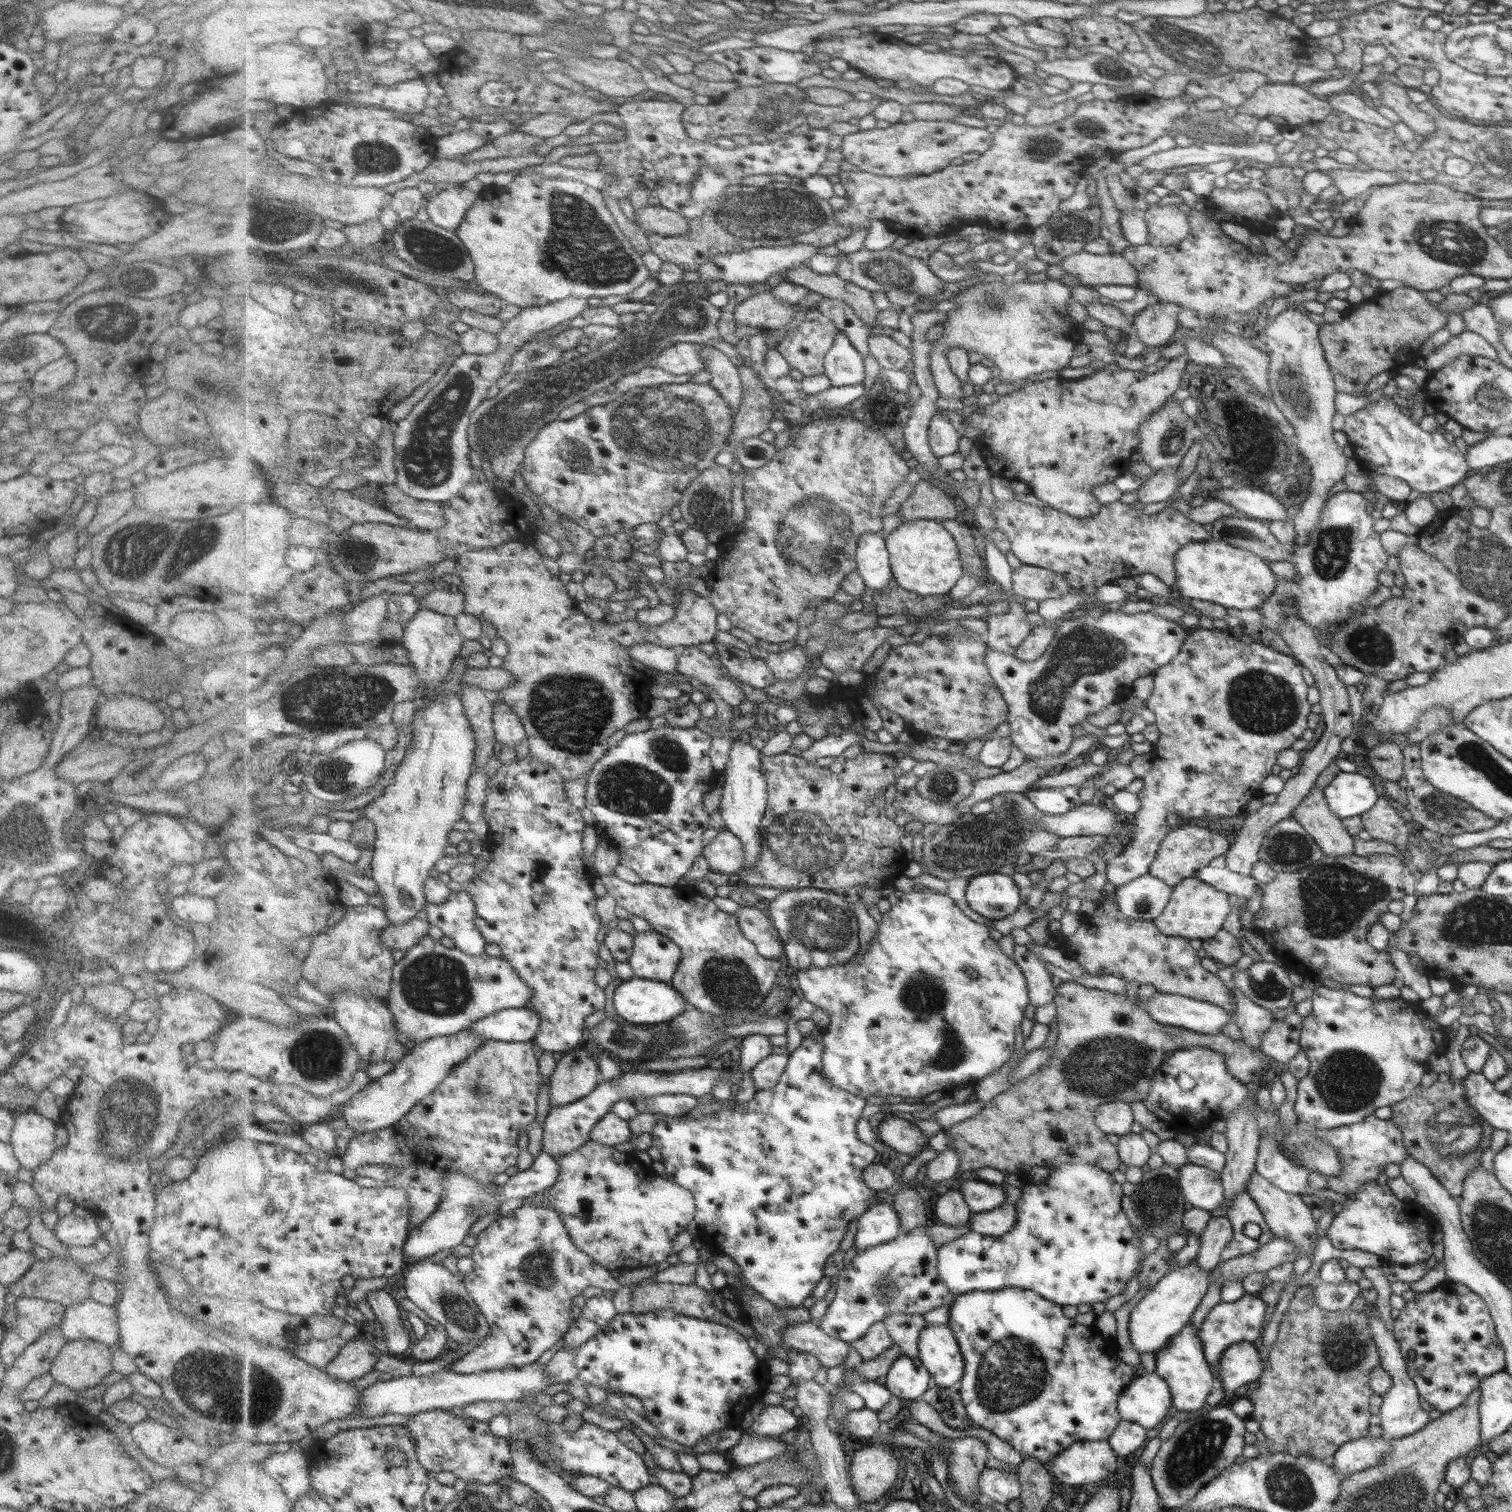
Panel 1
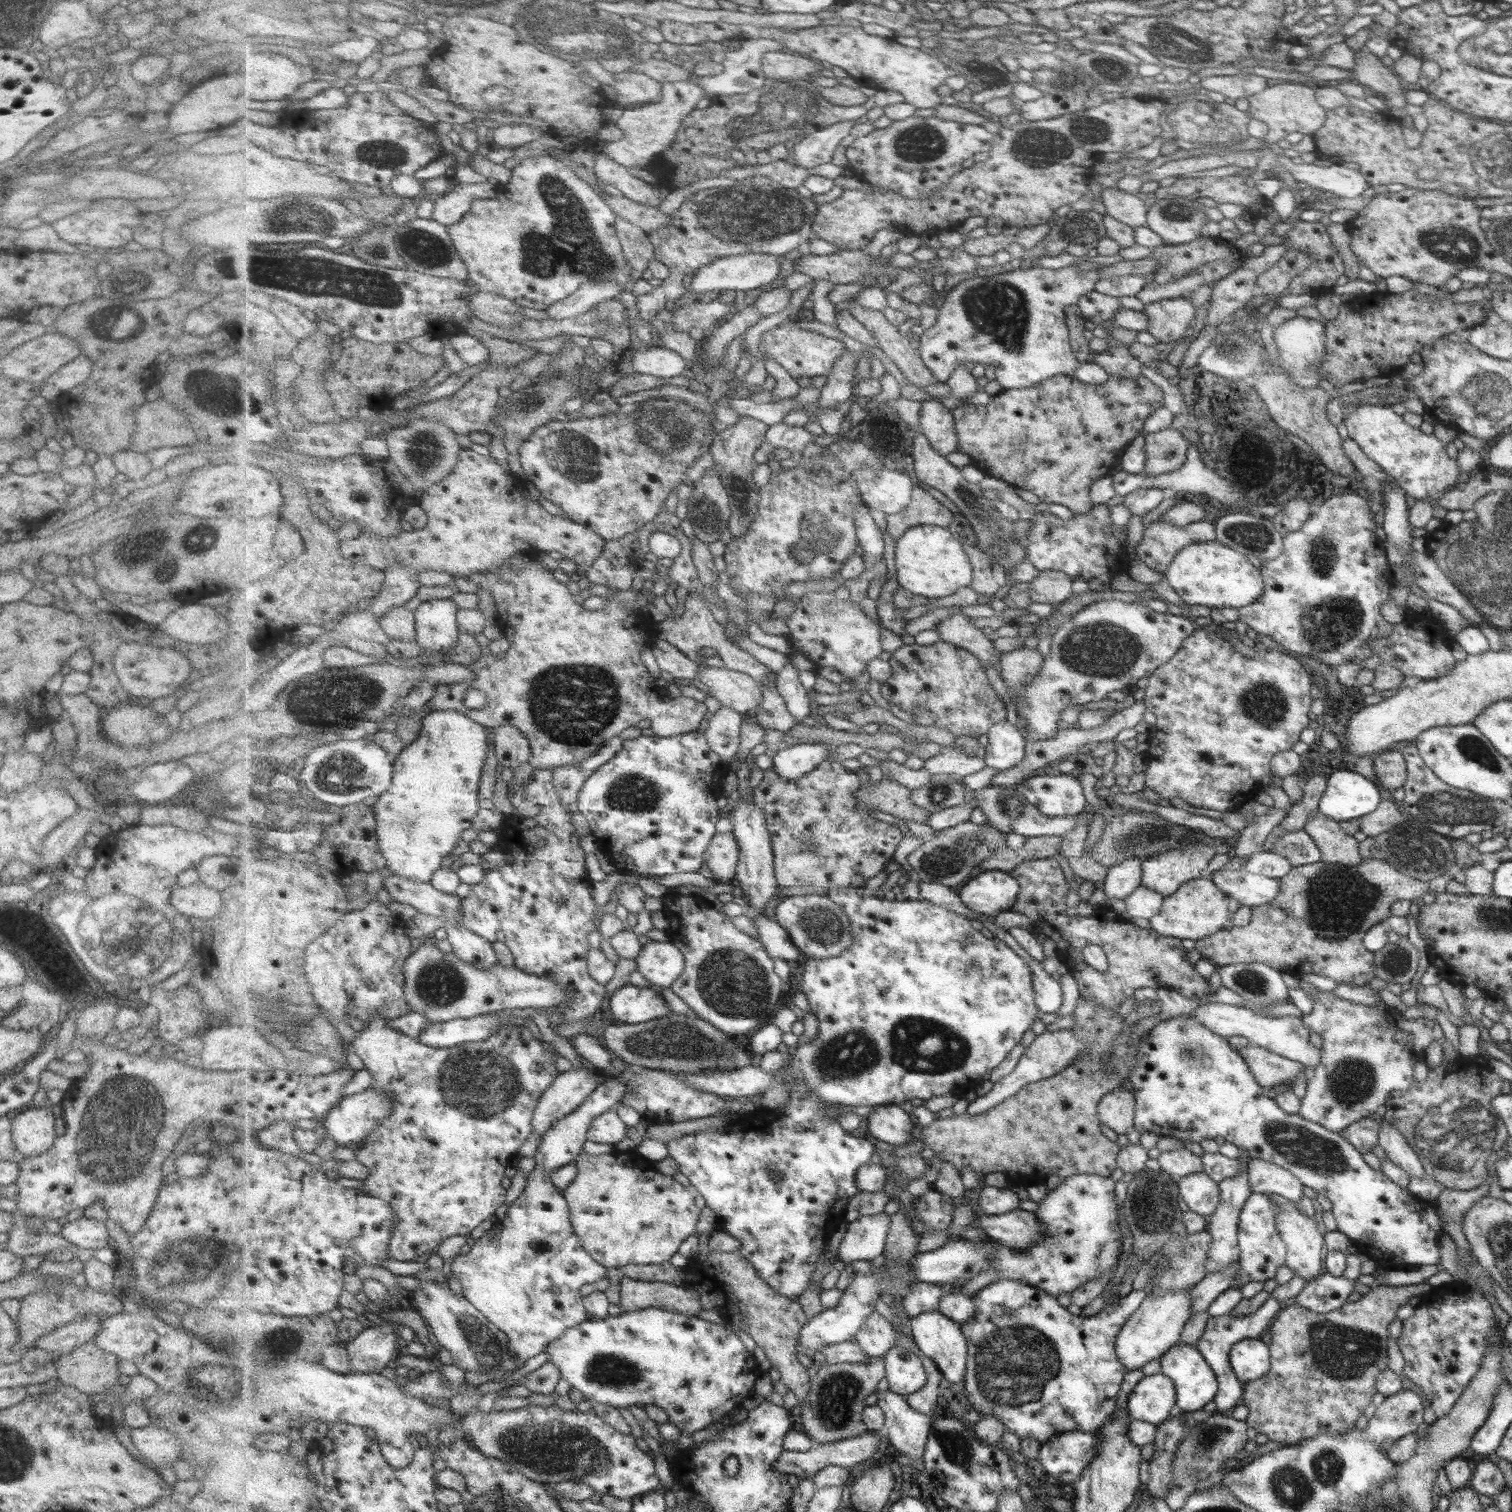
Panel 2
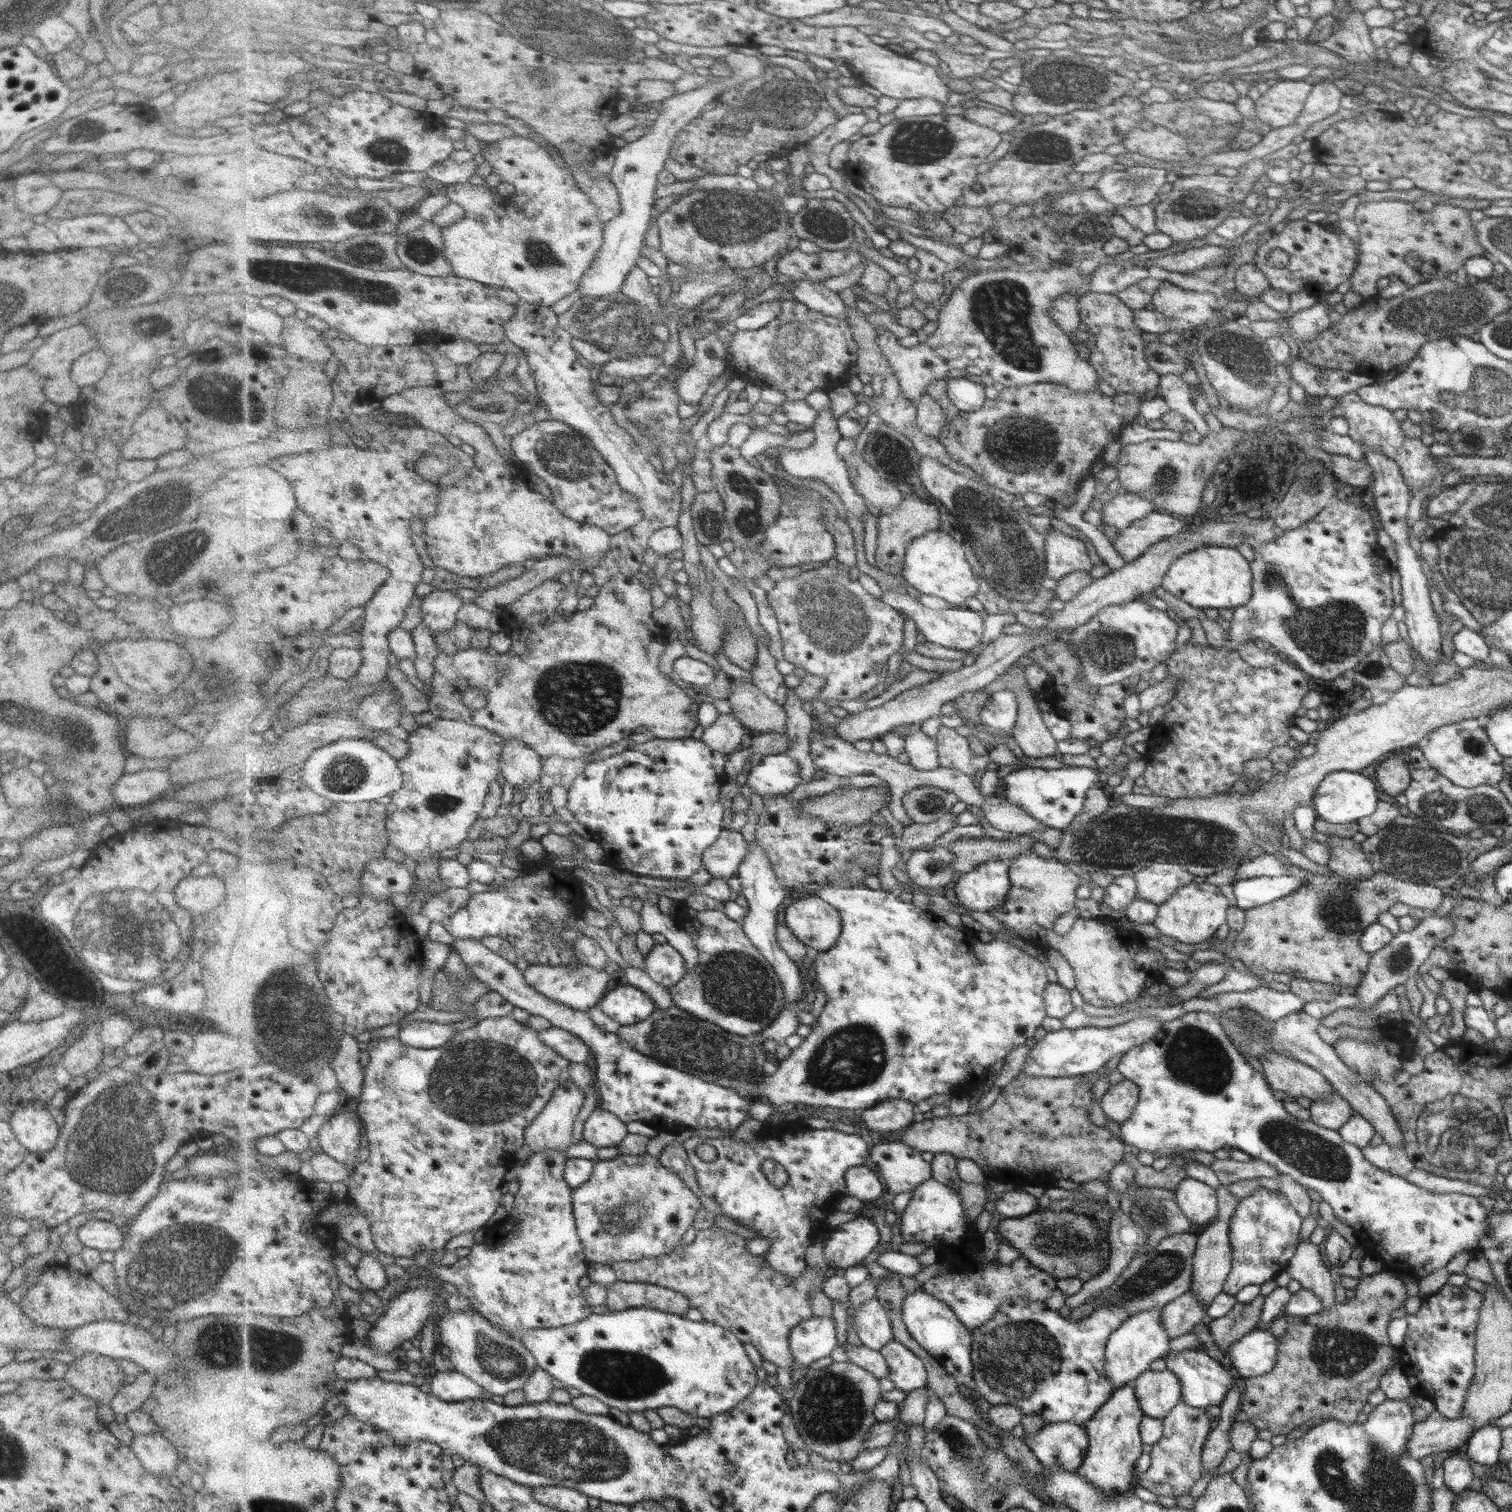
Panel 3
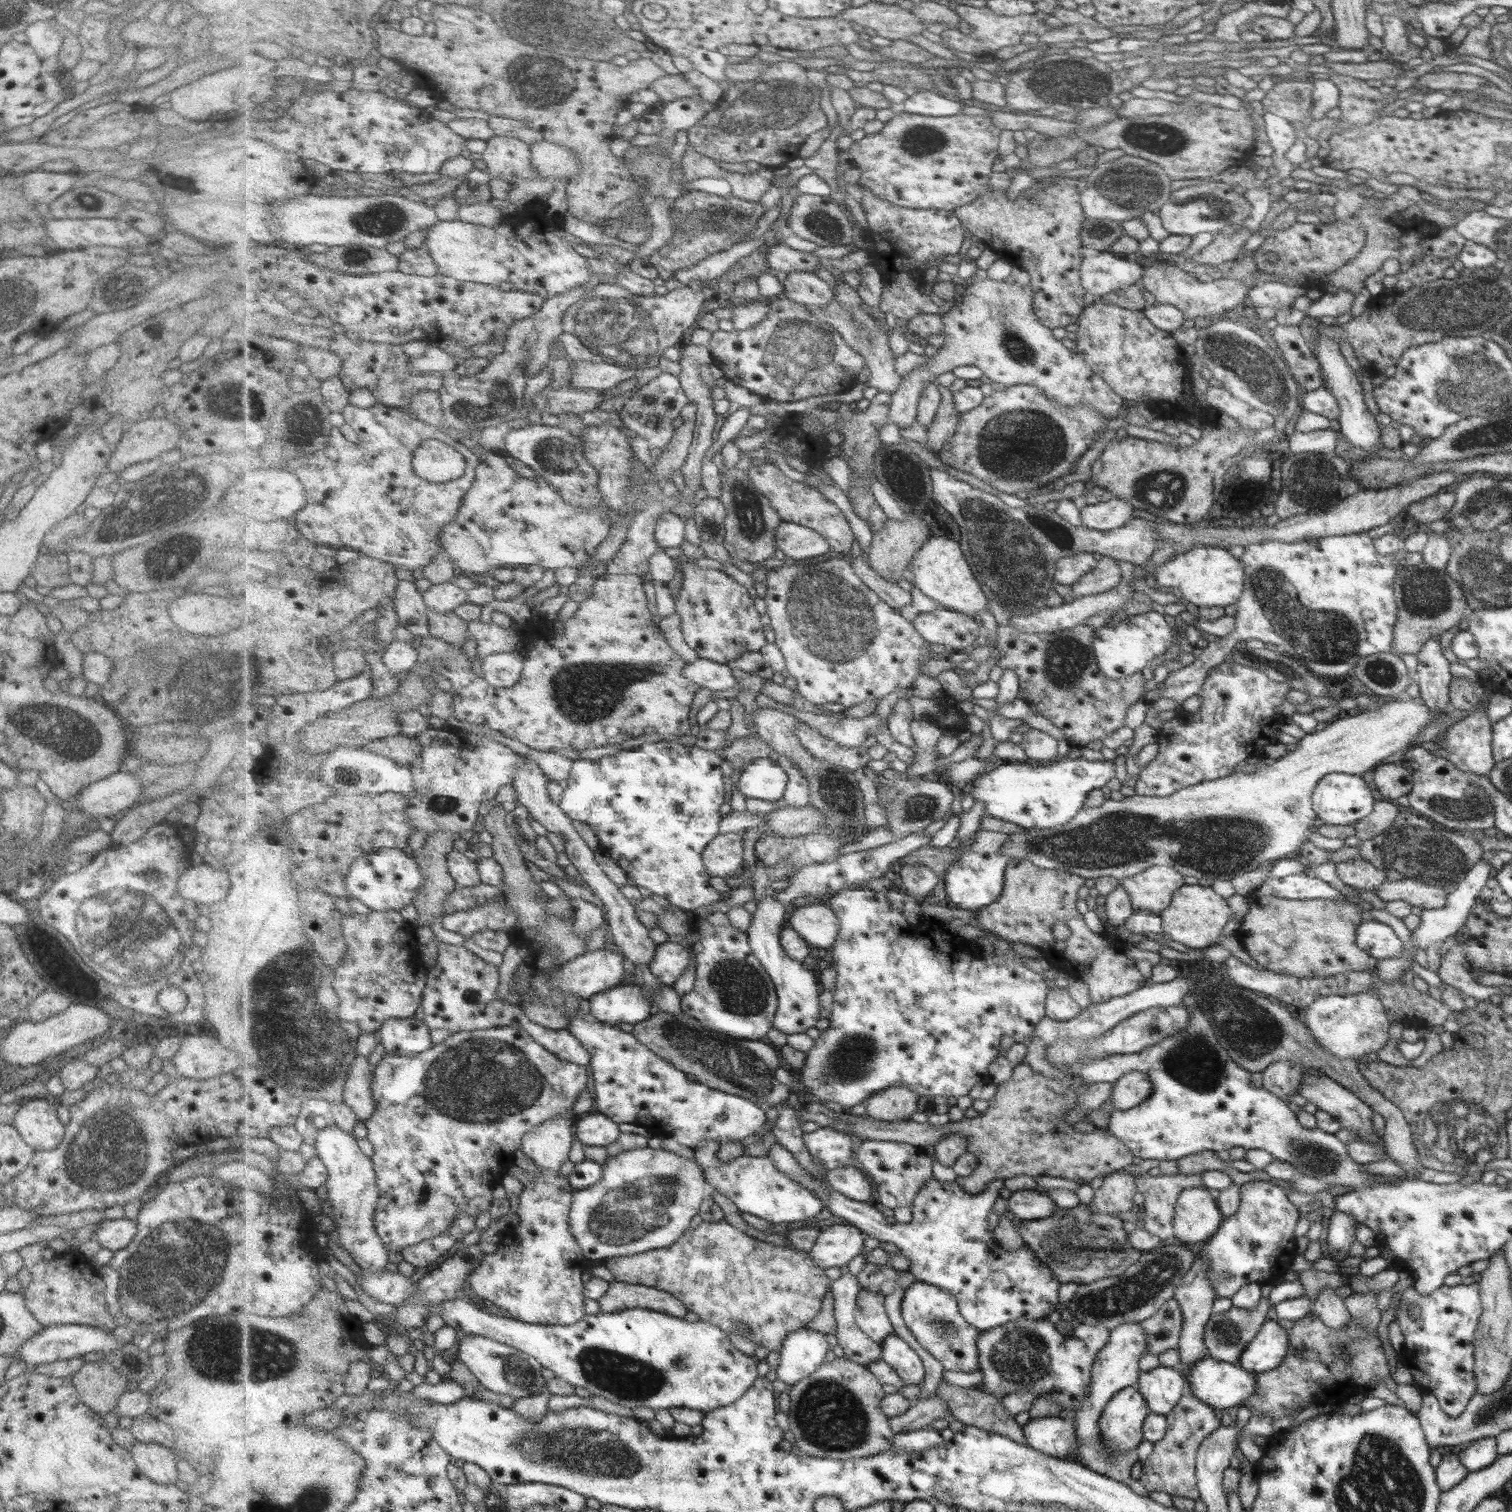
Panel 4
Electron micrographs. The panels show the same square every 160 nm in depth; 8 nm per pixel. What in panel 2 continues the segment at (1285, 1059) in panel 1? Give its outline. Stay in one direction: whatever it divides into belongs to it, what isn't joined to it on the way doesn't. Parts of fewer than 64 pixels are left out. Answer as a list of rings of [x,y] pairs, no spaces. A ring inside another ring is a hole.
[[[1208,1003],[1204,1004],[1204,1006],[1198,1006],[1194,1012],[1184,1017],[1196,1019],[1206,1029],[1225,1039],[1230,1038],[1230,1036],[1242,1036],[1251,1044],[1299,1063],[1311,1072],[1316,1066],[1320,1066],[1322,1050],[1316,1049],[1310,1043],[1310,1031],[1302,1025],[1301,1018],[1292,1016],[1282,1018],[1260,1016],[1260,1014],[1248,1010],[1248,1008],[1239,1008],[1221,1003]]]

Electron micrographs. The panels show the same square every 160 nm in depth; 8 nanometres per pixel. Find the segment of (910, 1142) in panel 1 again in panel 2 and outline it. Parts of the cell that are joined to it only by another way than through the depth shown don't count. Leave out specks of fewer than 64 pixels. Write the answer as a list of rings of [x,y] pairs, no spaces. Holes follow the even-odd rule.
[[[884,1105],[872,1108],[869,1116],[871,1137],[888,1144],[905,1146],[914,1138],[916,1119],[910,1112],[898,1105]]]

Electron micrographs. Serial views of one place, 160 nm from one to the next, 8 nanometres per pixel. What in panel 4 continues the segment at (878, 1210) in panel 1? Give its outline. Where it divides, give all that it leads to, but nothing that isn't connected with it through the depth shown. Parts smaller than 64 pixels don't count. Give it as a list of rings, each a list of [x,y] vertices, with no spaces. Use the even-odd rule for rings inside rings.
[[[852,1223],[828,1226],[810,1254],[818,1266],[842,1268],[862,1255],[866,1248],[866,1237],[867,1234]]]

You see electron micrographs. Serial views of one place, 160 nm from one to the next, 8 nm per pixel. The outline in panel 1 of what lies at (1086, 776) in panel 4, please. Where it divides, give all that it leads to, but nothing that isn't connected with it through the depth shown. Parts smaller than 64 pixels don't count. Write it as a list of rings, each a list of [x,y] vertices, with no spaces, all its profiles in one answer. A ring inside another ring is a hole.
[[[1068,786],[1066,788],[1032,789],[1028,796],[1036,806],[1047,815],[1064,815],[1077,808],[1082,803],[1078,795],[1080,788]]]

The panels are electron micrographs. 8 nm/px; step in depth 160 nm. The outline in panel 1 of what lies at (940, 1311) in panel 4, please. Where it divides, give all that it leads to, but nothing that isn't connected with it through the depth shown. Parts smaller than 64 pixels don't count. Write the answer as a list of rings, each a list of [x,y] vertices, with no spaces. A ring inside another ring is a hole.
[[[947,1323],[929,1324],[921,1340],[921,1359],[942,1388],[959,1386],[966,1374],[961,1342]]]

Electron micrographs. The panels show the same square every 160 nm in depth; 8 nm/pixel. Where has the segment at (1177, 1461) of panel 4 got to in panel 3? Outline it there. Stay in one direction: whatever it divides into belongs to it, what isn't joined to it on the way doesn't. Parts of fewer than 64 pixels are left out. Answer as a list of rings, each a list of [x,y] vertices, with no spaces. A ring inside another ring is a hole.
[[[1183,1400],[1163,1419],[1163,1435],[1152,1445],[1151,1464],[1147,1472],[1139,1474],[1140,1486],[1159,1496],[1179,1497],[1189,1494],[1202,1476],[1202,1448],[1210,1430],[1204,1409],[1188,1406]]]

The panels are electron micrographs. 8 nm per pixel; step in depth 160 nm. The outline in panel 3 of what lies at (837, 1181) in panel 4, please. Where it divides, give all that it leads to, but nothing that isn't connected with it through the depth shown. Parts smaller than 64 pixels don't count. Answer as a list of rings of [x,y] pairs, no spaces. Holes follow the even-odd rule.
[[[866,1165],[850,1169],[847,1180],[849,1182],[848,1196],[855,1196],[860,1201],[876,1201],[886,1190],[882,1178]]]

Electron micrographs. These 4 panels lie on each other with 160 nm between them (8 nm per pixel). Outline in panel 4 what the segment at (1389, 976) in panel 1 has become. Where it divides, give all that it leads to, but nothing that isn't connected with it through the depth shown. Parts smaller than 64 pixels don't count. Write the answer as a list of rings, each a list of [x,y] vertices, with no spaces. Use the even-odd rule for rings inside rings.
[[[1412,879],[1388,880],[1375,892],[1384,902],[1403,900],[1423,910],[1442,908],[1447,901],[1447,891],[1440,885],[1427,885]],[[1277,896],[1248,899],[1249,911],[1237,937],[1265,970],[1298,979],[1328,978],[1374,969],[1378,959],[1357,945],[1357,930],[1369,906],[1336,899],[1290,900]]]

